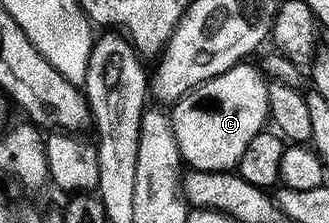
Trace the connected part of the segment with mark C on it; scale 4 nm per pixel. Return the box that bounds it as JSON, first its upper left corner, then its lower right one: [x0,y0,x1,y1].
[171,61,269,171]

